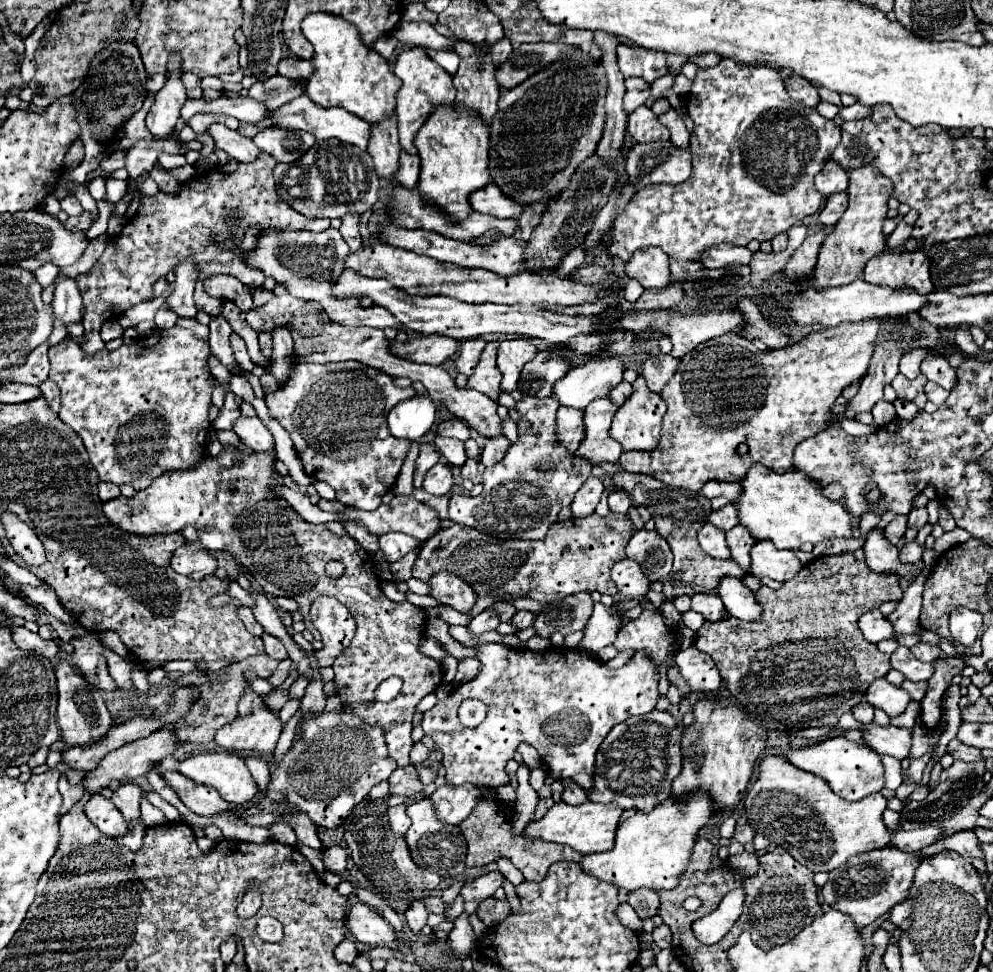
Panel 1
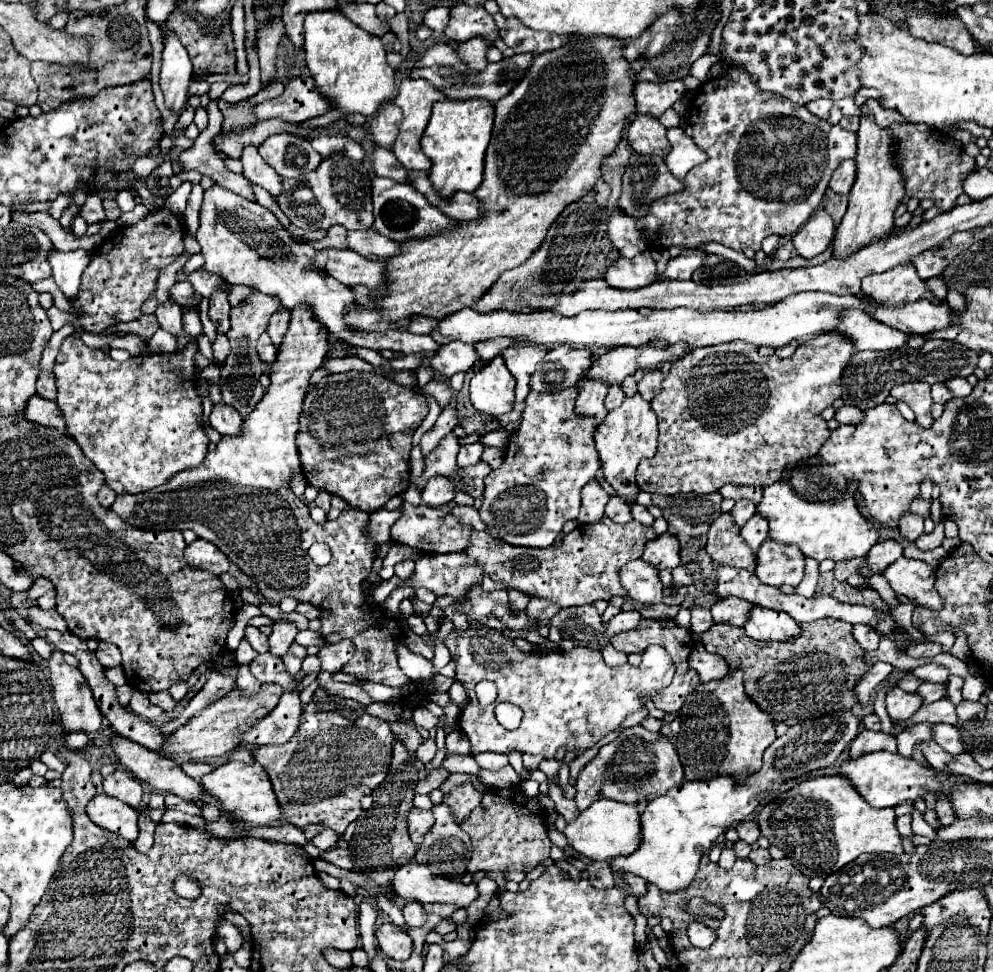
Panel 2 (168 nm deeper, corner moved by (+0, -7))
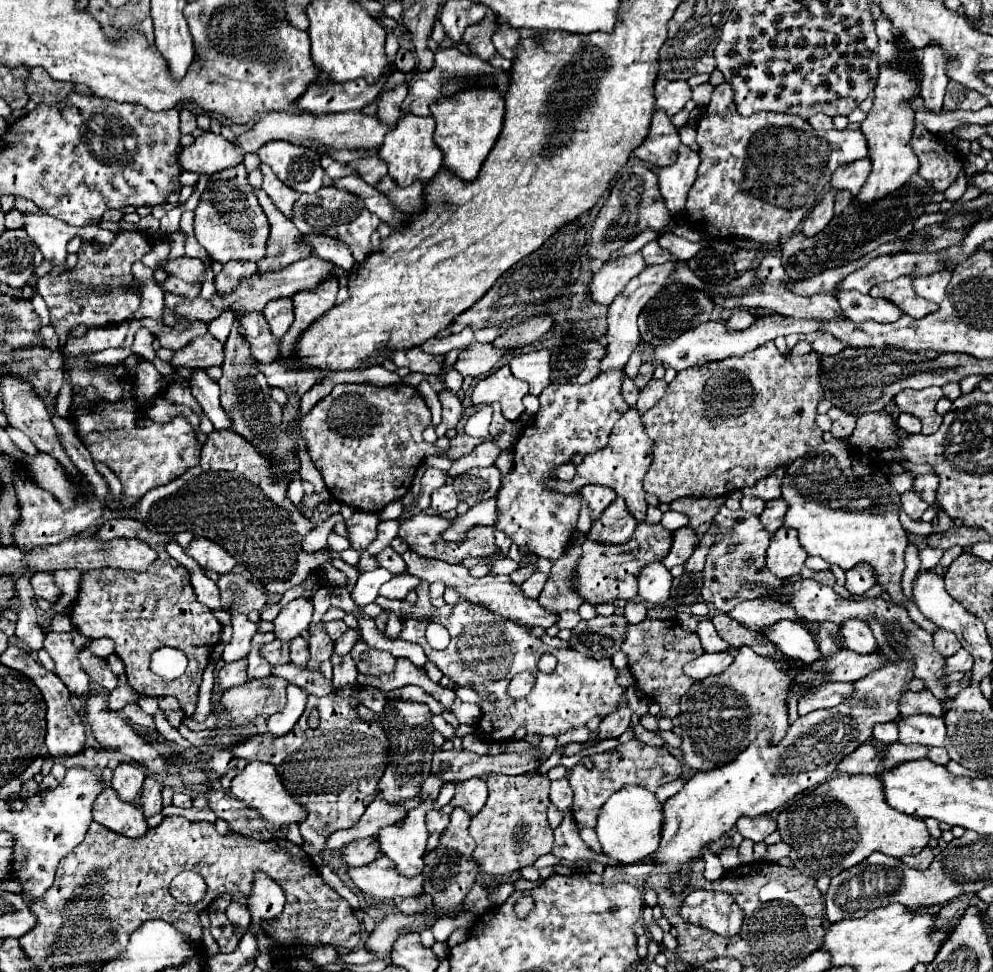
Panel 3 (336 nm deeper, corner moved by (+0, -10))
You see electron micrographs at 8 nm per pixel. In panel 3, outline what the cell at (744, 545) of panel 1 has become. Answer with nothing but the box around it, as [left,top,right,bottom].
[759,499,787,533]

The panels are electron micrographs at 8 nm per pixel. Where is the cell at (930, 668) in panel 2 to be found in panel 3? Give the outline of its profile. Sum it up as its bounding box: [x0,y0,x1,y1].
[943,649,973,675]

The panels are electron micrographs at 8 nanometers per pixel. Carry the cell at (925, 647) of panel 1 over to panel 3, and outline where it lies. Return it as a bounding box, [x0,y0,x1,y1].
[933,629,961,657]

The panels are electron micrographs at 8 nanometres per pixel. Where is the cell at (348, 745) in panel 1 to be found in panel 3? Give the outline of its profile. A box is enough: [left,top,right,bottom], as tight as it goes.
[231,687,389,867]

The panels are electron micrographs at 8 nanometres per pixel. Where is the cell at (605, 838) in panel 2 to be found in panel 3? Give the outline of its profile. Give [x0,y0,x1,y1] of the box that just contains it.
[595,785,663,863]

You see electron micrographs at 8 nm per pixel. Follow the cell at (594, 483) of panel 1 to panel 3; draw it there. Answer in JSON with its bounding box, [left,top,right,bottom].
[579,485,615,519]

